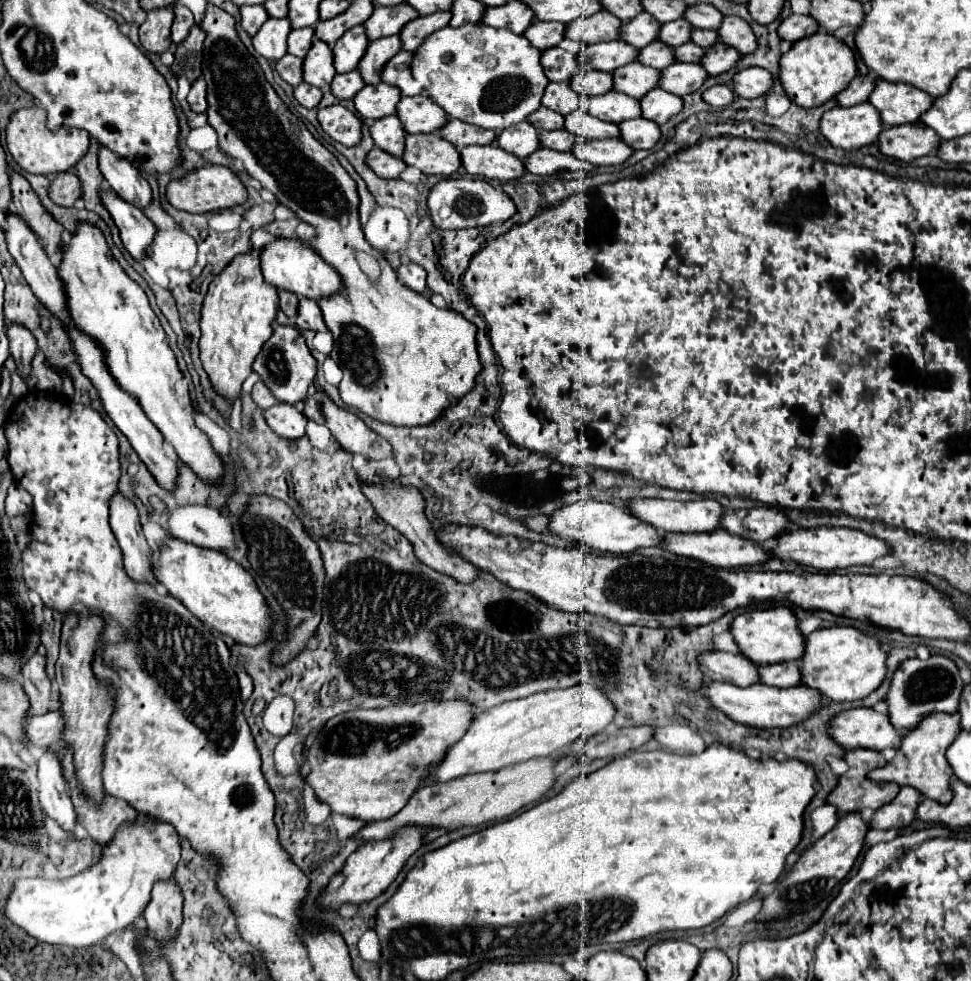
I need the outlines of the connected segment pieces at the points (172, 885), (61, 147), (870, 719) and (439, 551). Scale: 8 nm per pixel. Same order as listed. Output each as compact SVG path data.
M157 880L143 916L147 920L147 928L159 942L171 938L181 926L181 910L183 894L179 884L175 880Z
M25 108L9 118L7 126L7 148L13 154L15 162L31 174L55 174L67 172L73 168L89 150L89 134L85 130L69 130L61 128L51 132L47 126L47 114L43 108Z
M851 708L835 714L827 728L829 738L843 746L845 750L853 748L899 748L901 738L887 714L879 714L873 708Z
M363 484L363 494L367 496L367 500L373 504L375 512L389 524L393 526L395 530L399 530L405 538L409 538L409 542L413 544L415 548L415 556L427 564L429 568L441 572L441 574L447 574L451 576L453 580L457 582L473 582L477 578L477 568L469 562L465 562L463 558L457 558L457 554L453 554L451 550L445 550L439 542L437 542L437 534L433 532L433 526L431 522L427 520L425 516L425 500L421 496L421 492L417 488L405 488L401 486L399 490L393 490L393 492L385 492L381 488L375 488L375 486L365 486Z

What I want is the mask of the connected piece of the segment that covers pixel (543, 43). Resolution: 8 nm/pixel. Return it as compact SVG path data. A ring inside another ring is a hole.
M535 22L535 26L529 26L529 30L525 32L525 38L537 46L541 52L547 48L557 46L563 38L565 38L565 24L561 22Z

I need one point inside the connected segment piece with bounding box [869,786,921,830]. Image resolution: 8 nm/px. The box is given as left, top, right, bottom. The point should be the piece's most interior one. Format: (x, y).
(899, 812)

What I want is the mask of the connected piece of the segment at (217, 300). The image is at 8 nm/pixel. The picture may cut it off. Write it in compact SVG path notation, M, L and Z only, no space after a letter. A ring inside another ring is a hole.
M259 250L237 254L225 270L221 270L209 284L209 292L203 302L201 318L201 362L211 378L213 388L225 398L237 398L241 394L243 380L251 374L251 364L273 334L273 322L277 316L279 290L265 282L261 274Z

